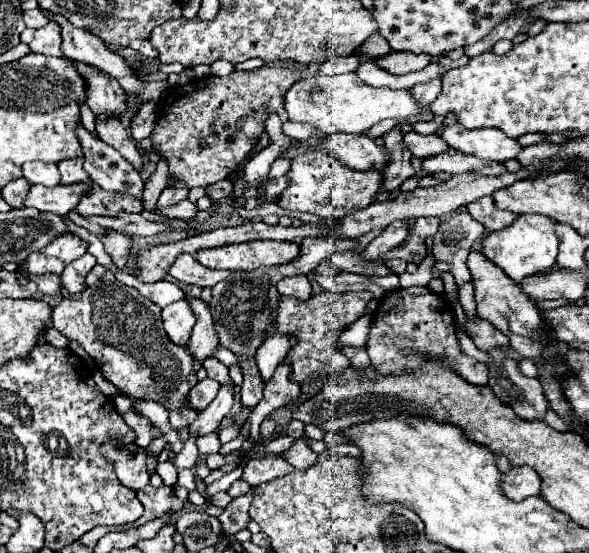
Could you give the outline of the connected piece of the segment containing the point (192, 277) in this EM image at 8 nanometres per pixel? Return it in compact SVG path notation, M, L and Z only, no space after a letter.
M180 254L170 266L168 274L184 284L196 284L200 288L212 288L216 282L228 278L228 270L212 270L196 262L192 254Z

